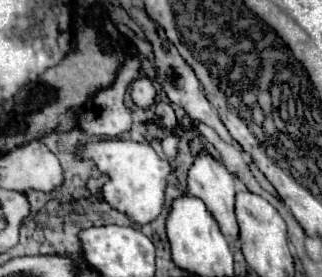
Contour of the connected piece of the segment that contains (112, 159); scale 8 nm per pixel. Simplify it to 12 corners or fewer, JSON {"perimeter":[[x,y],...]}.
{"perimeter":[[93,140],[109,206],[149,224],[175,166],[151,144]]}

